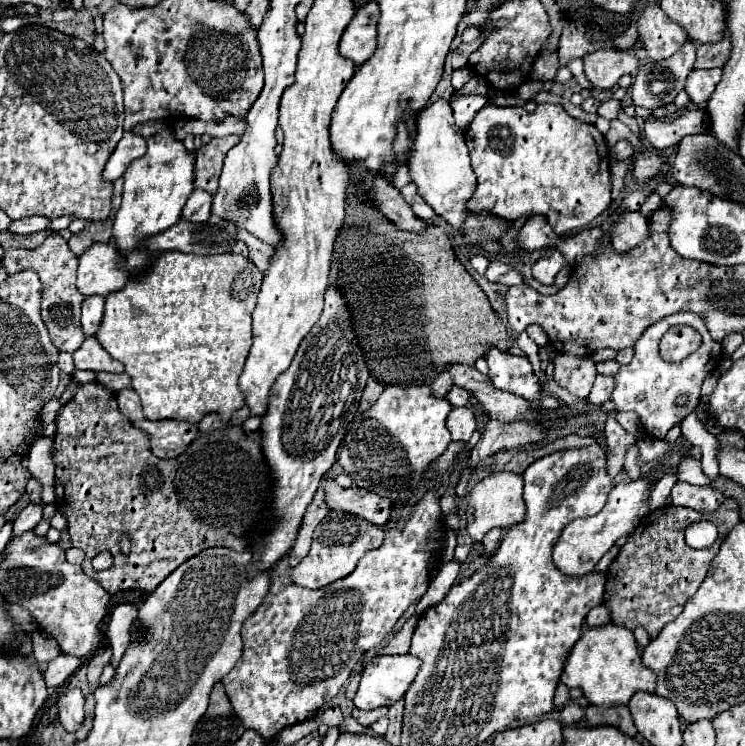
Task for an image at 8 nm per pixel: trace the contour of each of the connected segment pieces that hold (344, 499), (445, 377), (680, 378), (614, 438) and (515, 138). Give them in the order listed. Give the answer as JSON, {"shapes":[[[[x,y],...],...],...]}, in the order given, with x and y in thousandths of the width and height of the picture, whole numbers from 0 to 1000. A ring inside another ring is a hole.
{"shapes":[[[[434,642],[436,658],[439,658],[439,674],[444,682],[468,685],[474,690],[482,690],[509,706],[517,706],[525,698],[525,682],[528,674],[517,666],[506,666],[503,661],[485,655],[485,653],[468,653],[460,655],[444,642]]],[[[592,500],[581,513],[579,513],[579,521],[581,521],[581,527],[584,527],[584,532],[600,532],[600,527],[603,527],[603,521],[608,519],[611,513],[605,513],[605,500]]],[[[906,420],[906,422],[893,425],[890,430],[882,430],[879,436],[874,436],[874,441],[868,441],[868,446],[863,446],[863,452],[858,452],[858,457],[852,460],[850,468],[852,468],[850,484],[844,489],[836,489],[831,495],[831,500],[826,503],[826,521],[820,527],[820,538],[828,543],[831,551],[852,551],[860,562],[860,570],[866,572],[866,578],[871,583],[877,583],[879,588],[893,588],[895,578],[901,572],[906,572],[909,567],[914,567],[938,543],[941,516],[944,516],[946,505],[962,489],[960,468],[968,468],[968,460],[954,457],[954,449],[949,446],[944,425],[938,425],[933,420]],[[903,436],[928,436],[944,452],[944,462],[936,468],[936,473],[925,476],[914,487],[895,487],[885,476],[885,457],[887,457],[890,446]],[[917,527],[925,529],[925,540],[917,546],[909,546],[909,532]],[[858,529],[863,529],[863,538],[855,535]]],[[[817,556],[812,570],[812,586],[815,586],[815,637],[826,642],[836,629],[842,602],[855,591],[855,583],[842,580],[826,564],[826,556]]],[[[654,138],[646,149],[640,149],[638,160],[632,162],[630,173],[624,176],[624,186],[627,186],[635,229],[640,235],[640,256],[638,256],[638,261],[630,269],[630,280],[632,283],[640,283],[640,286],[656,283],[656,286],[670,288],[678,296],[691,296],[699,288],[707,288],[707,291],[729,288],[748,315],[758,315],[758,312],[766,312],[766,310],[777,310],[785,302],[793,302],[820,275],[820,232],[817,232],[817,216],[812,216],[817,200],[815,200],[812,184],[801,176],[799,168],[780,165],[780,162],[764,157],[753,141],[721,141],[721,146],[715,151],[707,151],[702,143],[664,143],[659,138]]]]}

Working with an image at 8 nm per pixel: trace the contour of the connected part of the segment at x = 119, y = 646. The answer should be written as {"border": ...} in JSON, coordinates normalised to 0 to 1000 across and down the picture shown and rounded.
{"border":[[[160,811],[149,822],[149,832],[146,832],[146,840],[144,840],[144,857],[146,857],[146,865],[152,870],[149,894],[154,894],[154,897],[160,894],[165,875],[170,873],[173,843],[176,843],[176,835],[181,832],[181,827],[184,827],[181,811]]]}

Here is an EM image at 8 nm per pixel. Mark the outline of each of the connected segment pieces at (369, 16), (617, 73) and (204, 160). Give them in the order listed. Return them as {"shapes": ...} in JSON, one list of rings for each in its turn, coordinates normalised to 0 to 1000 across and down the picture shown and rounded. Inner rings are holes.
{"shapes":[[[[503,1],[490,4],[458,47],[455,71],[471,79],[477,87],[490,84],[503,71],[509,20],[509,7]]],[[[807,66],[783,76],[785,101],[801,119],[820,119],[836,101],[855,95],[858,82],[850,68],[831,66]]],[[[307,181],[299,186],[283,186],[283,192],[272,194],[262,205],[262,253],[275,253],[278,259],[291,259],[291,243],[299,224],[299,213],[305,202],[321,189],[318,181]]]]}

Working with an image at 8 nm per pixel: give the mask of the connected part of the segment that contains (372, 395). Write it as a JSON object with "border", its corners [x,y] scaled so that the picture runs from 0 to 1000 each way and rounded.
{"border":[[[495,508],[493,511],[493,519],[490,519],[490,524],[487,524],[487,532],[485,532],[485,540],[482,540],[482,551],[493,551],[503,538],[506,538],[506,532],[509,532],[509,527],[514,527],[514,516],[506,511],[506,508]]]}

